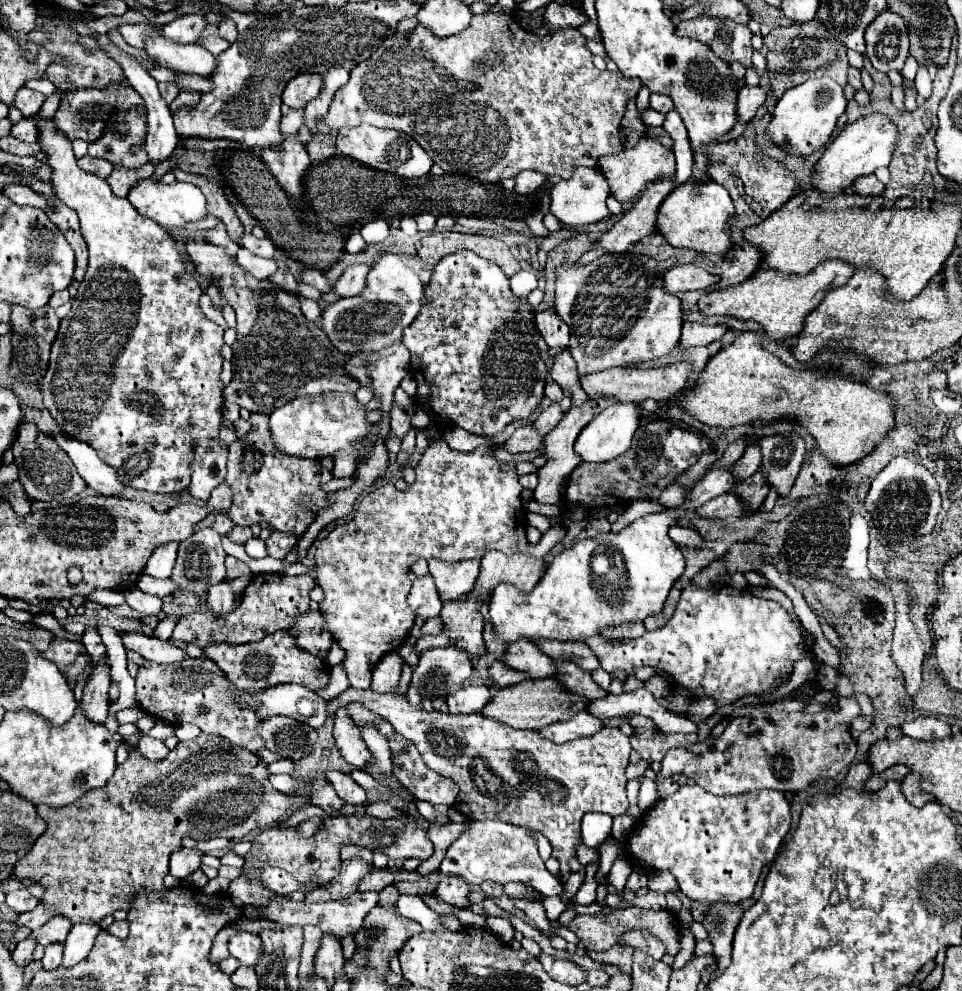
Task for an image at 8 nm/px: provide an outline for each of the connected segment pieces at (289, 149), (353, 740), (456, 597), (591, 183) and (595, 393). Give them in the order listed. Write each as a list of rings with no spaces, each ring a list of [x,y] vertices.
[[[286,137],[284,151],[270,151],[264,149],[262,153],[264,163],[268,165],[270,173],[276,177],[280,187],[292,197],[296,203],[302,201],[302,177],[306,175],[310,163],[310,157],[306,153],[306,147],[298,143],[298,137]]]
[[[340,707],[336,711],[334,721],[334,741],[340,755],[354,767],[366,769],[372,763],[372,753],[366,747],[360,729],[354,725],[354,721],[346,715],[346,707]]]
[[[430,559],[430,573],[434,577],[438,595],[442,601],[460,601],[468,597],[468,593],[474,589],[480,559],[474,561],[460,561],[460,563],[446,563],[438,559]]]
[[[578,167],[572,175],[572,179],[560,181],[552,187],[552,207],[550,213],[564,225],[568,227],[586,227],[592,223],[602,221],[604,217],[610,217],[612,213],[606,207],[606,197],[610,195],[608,179],[604,179],[604,173],[600,169],[590,169],[590,167]]]
[[[676,363],[660,369],[640,369],[640,367],[630,367],[630,369],[604,369],[598,373],[592,373],[580,378],[582,389],[590,399],[600,399],[600,397],[612,397],[620,403],[640,403],[644,399],[656,399],[656,401],[668,401],[676,395],[680,395],[690,377],[690,365],[688,363]]]

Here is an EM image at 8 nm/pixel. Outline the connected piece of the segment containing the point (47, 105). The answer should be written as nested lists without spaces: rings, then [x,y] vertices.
[[[56,91],[54,95],[48,95],[46,97],[46,101],[44,101],[44,109],[42,109],[42,115],[44,117],[52,117],[54,115],[54,111],[58,109],[58,105],[60,105],[60,91]]]

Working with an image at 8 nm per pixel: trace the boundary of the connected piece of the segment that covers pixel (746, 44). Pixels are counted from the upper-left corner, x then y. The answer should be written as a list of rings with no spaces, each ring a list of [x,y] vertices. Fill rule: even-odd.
[[[696,17],[678,23],[676,35],[706,43],[726,63],[738,61],[744,67],[752,65],[752,33],[746,25],[738,25],[730,19]]]

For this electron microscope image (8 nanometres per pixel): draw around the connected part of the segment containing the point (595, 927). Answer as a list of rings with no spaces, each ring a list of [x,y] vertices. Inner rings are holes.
[[[628,907],[628,909],[618,909],[618,911],[610,911],[608,915],[576,915],[572,919],[572,923],[568,925],[568,929],[586,945],[588,951],[606,951],[612,945],[618,943],[620,935],[624,935],[626,931],[632,929],[640,929],[640,931],[648,931],[654,937],[658,937],[664,945],[666,945],[666,953],[676,957],[676,953],[680,951],[680,921],[678,915],[674,911],[652,911],[652,909],[640,909],[640,907]]]

